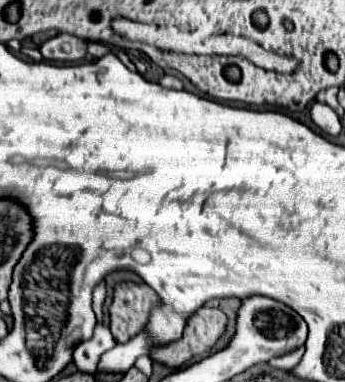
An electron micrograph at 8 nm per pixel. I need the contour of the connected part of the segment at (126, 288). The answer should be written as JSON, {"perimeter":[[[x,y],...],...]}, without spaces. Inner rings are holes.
{"perimeter":[[[134,282],[116,284],[110,306],[110,330],[114,338],[124,344],[146,330],[154,306],[160,306],[160,298],[150,290],[150,286]]]}

